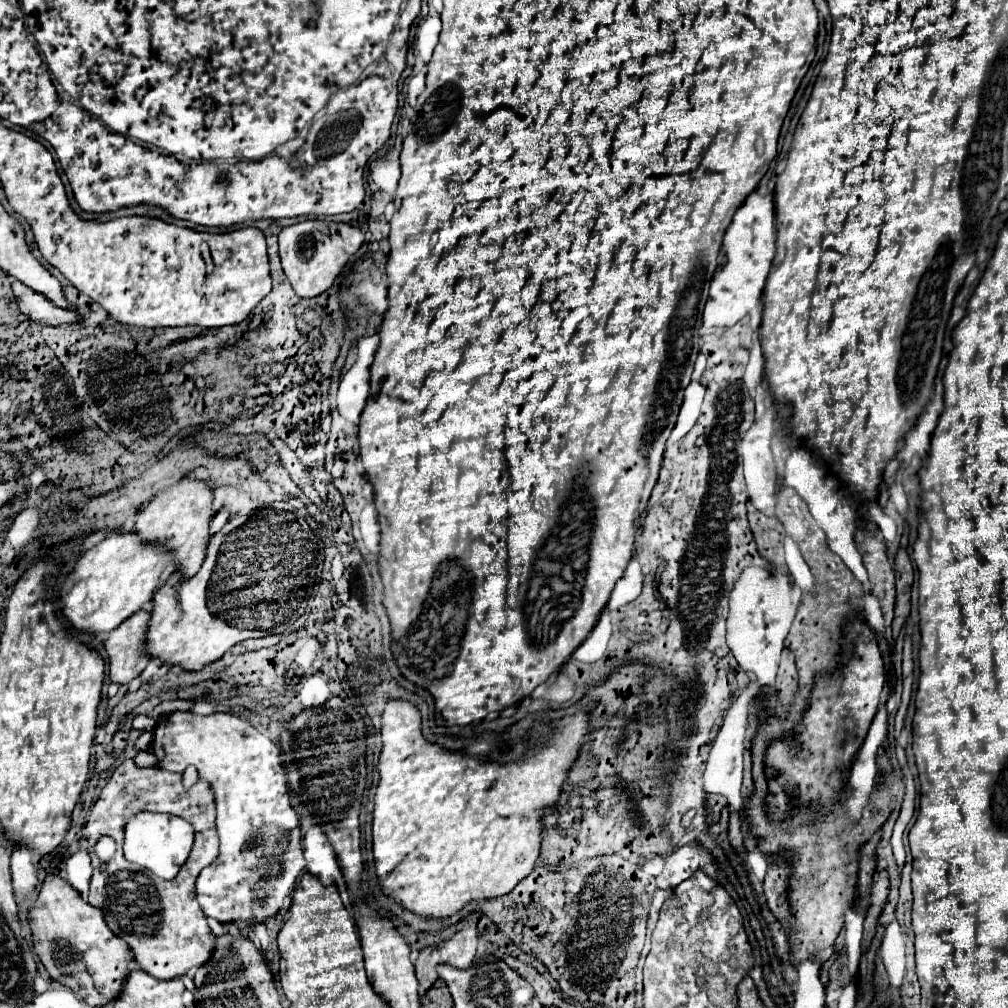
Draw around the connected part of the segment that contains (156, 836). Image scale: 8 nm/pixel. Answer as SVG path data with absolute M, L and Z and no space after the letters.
M138 812L134 814L124 830L124 856L130 862L154 872L156 876L170 880L178 874L178 868L186 862L194 842L194 828L187 821L172 814Z

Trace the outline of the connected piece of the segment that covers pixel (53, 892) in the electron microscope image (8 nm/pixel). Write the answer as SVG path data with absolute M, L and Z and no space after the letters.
M56 874L44 878L38 898L28 912L28 922L34 952L52 980L74 990L90 1006L104 1006L108 1000L114 1000L112 996L118 996L132 952L110 932L102 912L90 906L66 880Z

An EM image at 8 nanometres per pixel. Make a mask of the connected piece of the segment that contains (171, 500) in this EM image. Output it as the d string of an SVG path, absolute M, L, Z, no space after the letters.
M180 478L142 508L134 530L146 542L158 540L168 548L172 548L176 552L176 566L182 568L186 576L194 576L206 558L210 540L208 528L212 522L212 504L214 504L214 490L208 486L206 480Z

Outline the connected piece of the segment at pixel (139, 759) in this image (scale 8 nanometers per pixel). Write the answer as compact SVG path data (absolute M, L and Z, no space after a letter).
M140 750L140 752L134 756L134 764L136 764L138 768L158 766L158 758L156 758L154 754L150 754L150 752L144 752L144 750Z

